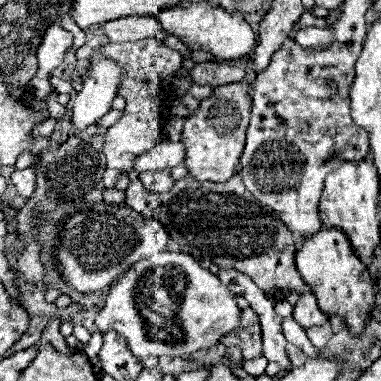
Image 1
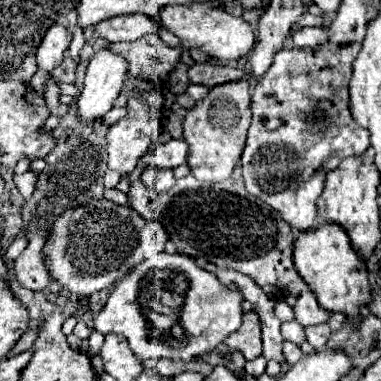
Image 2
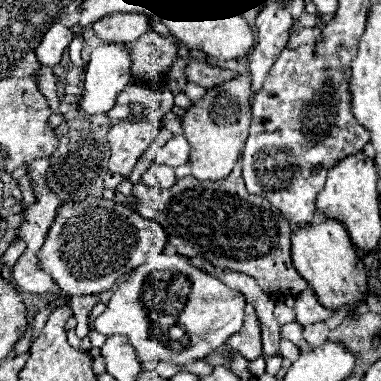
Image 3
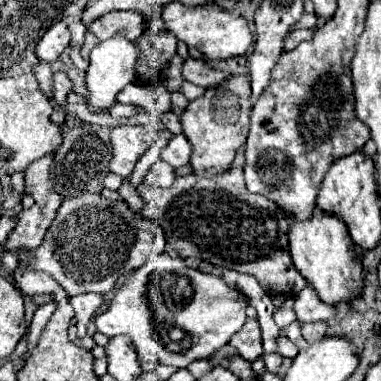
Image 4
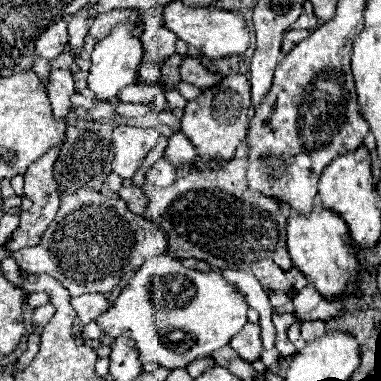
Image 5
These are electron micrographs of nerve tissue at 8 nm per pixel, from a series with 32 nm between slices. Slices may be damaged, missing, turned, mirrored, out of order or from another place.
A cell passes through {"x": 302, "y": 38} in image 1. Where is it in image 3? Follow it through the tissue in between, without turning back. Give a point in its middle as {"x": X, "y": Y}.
{"x": 301, "y": 36}

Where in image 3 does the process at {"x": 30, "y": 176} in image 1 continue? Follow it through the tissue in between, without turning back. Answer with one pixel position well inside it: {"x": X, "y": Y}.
{"x": 25, "y": 187}

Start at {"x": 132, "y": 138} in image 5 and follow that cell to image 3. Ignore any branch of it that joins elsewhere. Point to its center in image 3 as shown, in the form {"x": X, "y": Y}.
{"x": 129, "y": 141}

